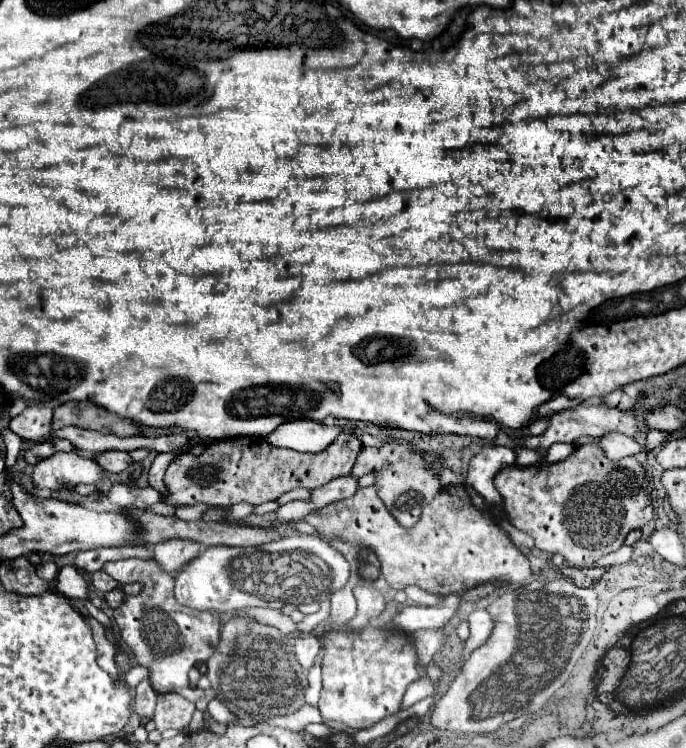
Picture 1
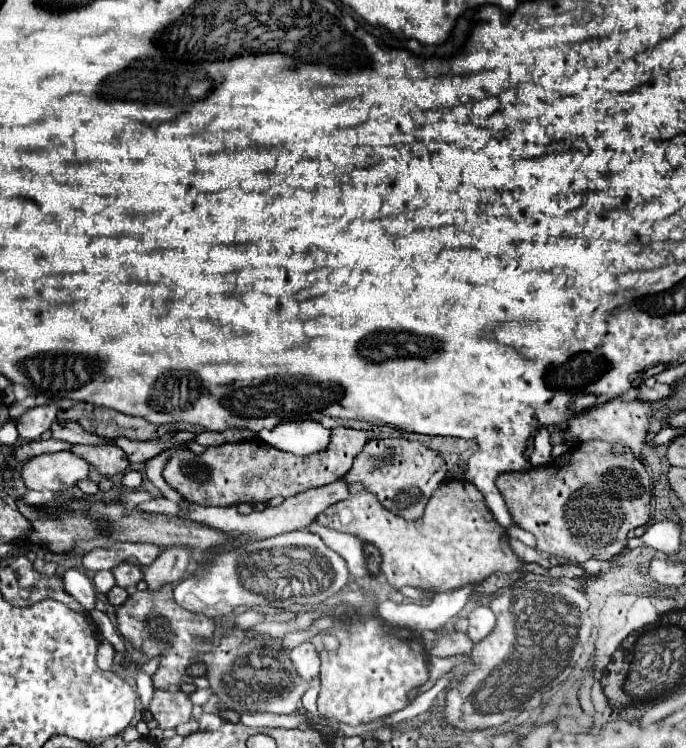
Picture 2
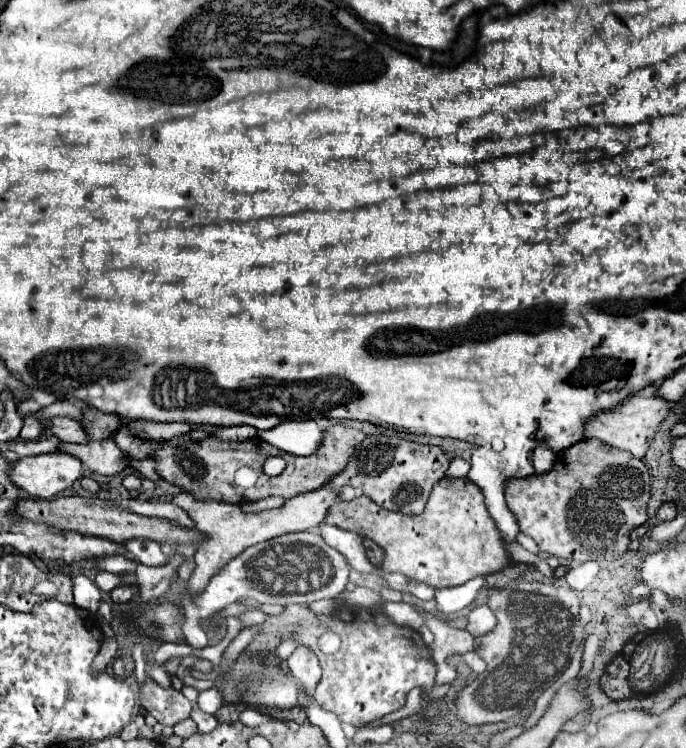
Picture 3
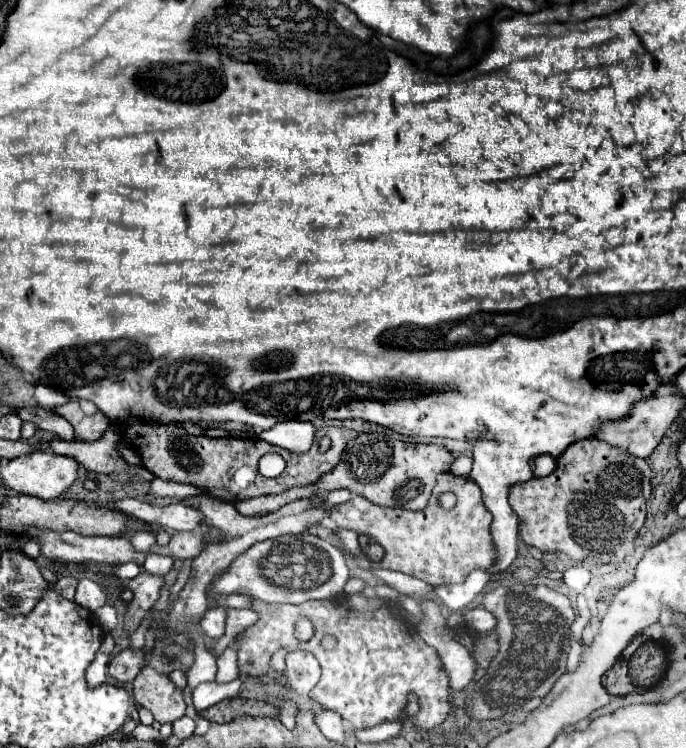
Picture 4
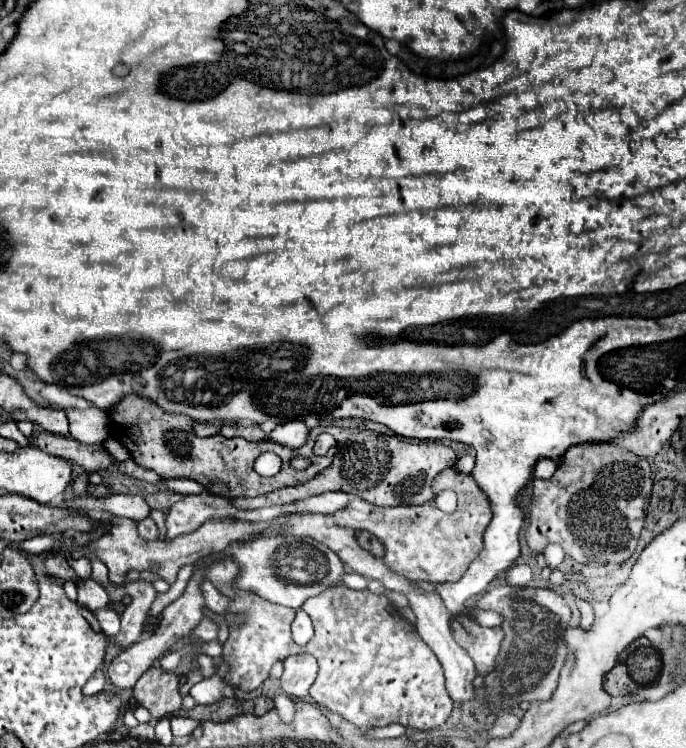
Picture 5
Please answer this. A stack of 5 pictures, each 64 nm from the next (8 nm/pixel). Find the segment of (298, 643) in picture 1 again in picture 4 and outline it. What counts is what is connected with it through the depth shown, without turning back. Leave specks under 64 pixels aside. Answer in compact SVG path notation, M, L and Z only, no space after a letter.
M294 650L286 656L284 676L286 676L286 684L296 694L306 696L312 690L312 686L316 686L316 682L320 678L320 664L316 662L314 654Z

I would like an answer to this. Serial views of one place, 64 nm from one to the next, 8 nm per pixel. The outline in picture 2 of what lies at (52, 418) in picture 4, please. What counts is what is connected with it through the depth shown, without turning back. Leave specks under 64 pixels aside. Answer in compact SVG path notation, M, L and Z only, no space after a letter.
M54 422L52 424L52 438L58 440L66 440L70 444L84 444L84 446L98 446L98 444L116 444L110 438L102 438L98 434L92 434L88 430L84 430L80 424L76 422Z

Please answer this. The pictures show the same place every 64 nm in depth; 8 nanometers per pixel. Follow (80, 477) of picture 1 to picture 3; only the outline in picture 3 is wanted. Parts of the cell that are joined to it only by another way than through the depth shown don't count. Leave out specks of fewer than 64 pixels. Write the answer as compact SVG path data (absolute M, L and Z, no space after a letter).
M52 452L18 460L10 472L10 478L26 494L50 498L80 480L82 470L82 462L76 456Z

